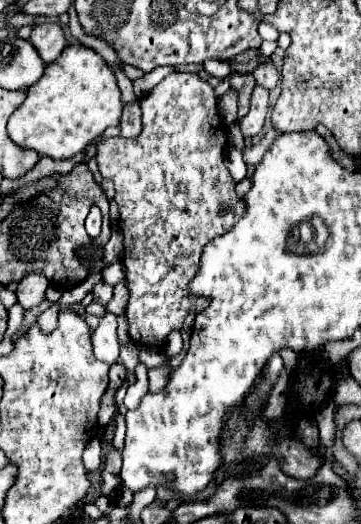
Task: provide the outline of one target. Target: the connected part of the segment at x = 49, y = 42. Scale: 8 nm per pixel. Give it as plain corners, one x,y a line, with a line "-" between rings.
45,22
45,24
33,26
33,32
31,32
29,40
31,40
31,44
37,48
37,52
39,52
39,56
43,58
45,64
55,62
55,60
61,56
63,48
67,46
67,42
65,42
65,32
63,32
63,28
61,28
59,24
55,24
55,22

